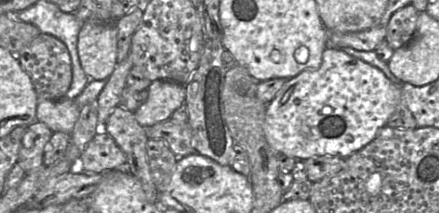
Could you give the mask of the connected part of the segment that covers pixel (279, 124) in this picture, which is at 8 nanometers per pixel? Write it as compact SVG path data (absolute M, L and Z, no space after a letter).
M327 47L318 69L306 70L288 79L274 99L267 104L264 133L270 146L295 159L316 155L347 158L370 143L402 98L399 86L392 83L378 68L348 55L340 48Z

